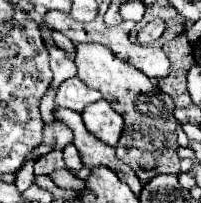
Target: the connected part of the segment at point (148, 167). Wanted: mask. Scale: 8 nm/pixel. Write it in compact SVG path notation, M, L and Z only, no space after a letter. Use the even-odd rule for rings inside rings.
M87 43L77 45L75 63L79 69L79 79L91 87L101 91L103 99L111 103L111 107L123 117L123 135L117 145L117 157L129 165L139 181L145 185L151 177L159 173L179 175L179 155L177 155L177 119L173 115L175 103L167 93L163 93L157 85L151 85L151 79L139 73L139 69L119 61L107 47Z

